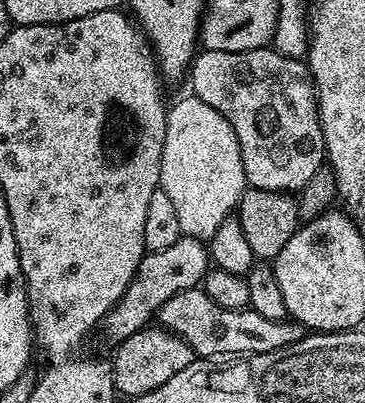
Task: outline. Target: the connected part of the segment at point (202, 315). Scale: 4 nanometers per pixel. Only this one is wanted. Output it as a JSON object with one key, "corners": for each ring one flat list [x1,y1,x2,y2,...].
{"corners":[[203,288,178,291,162,303,158,321,168,332,181,337,200,359,235,359,249,353,278,351,287,345,293,345,306,336,304,326,297,325,291,319,275,321,260,315,251,308,223,309,205,295]]}

